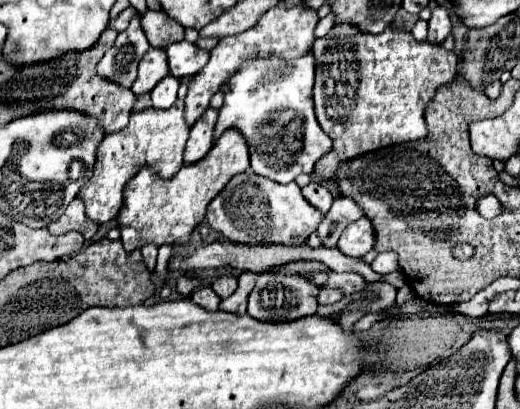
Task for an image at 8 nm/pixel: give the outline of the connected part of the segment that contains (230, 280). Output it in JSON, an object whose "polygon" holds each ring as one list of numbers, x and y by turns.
{"polygon":[[220,276,212,282,212,288,220,298,228,298,236,290,236,278,234,276]]}

